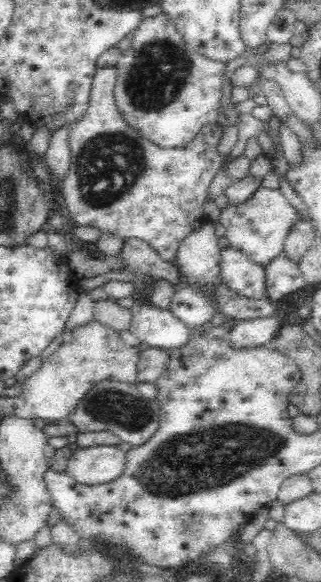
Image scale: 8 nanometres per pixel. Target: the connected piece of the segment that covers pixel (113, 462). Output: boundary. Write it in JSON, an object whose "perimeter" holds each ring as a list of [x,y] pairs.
{"perimeter":[[[94,445],[72,452],[64,471],[77,483],[95,485],[113,481],[122,471],[125,452],[115,445]]]}

